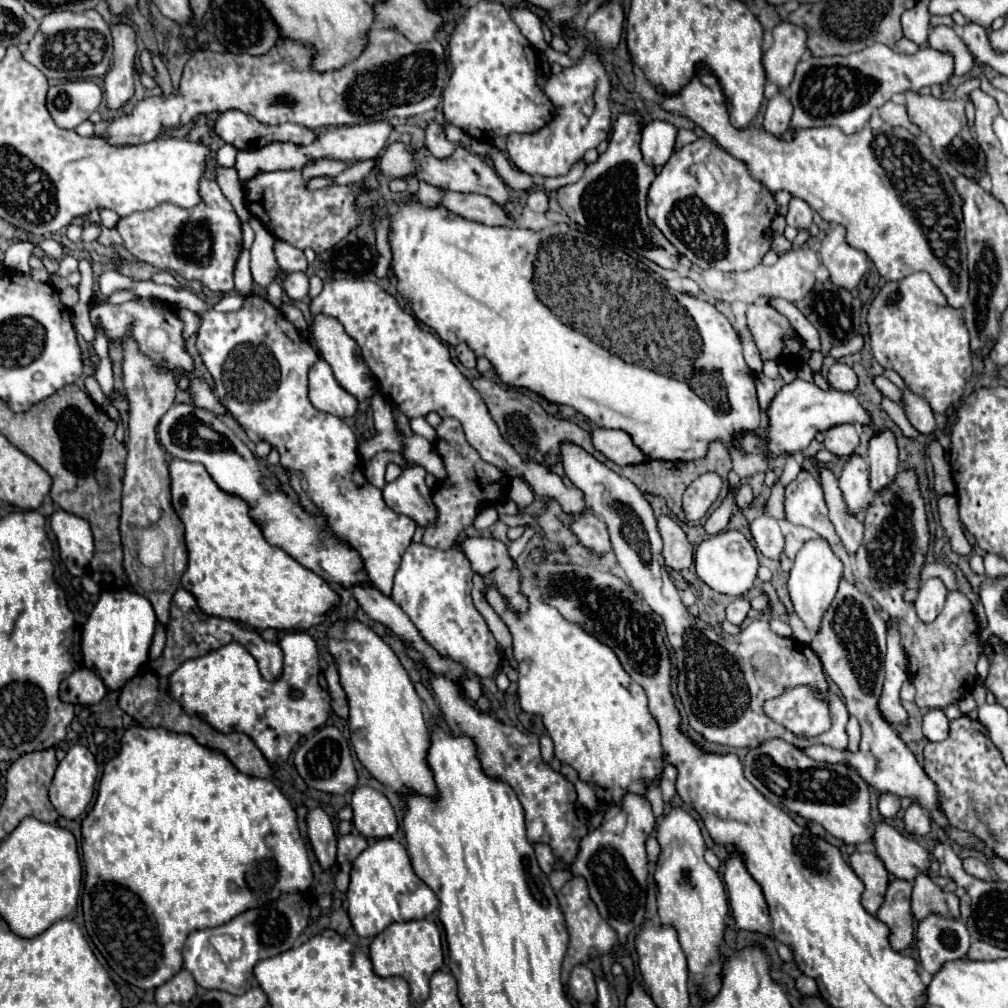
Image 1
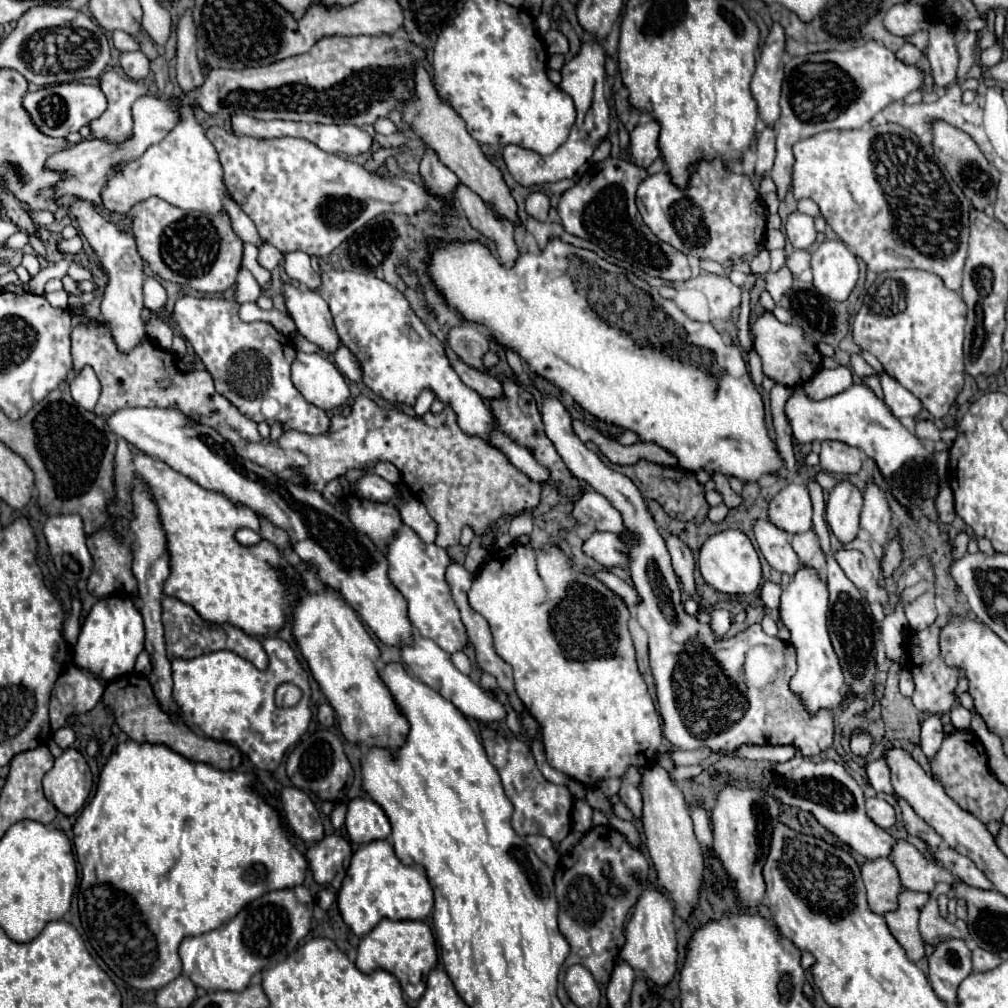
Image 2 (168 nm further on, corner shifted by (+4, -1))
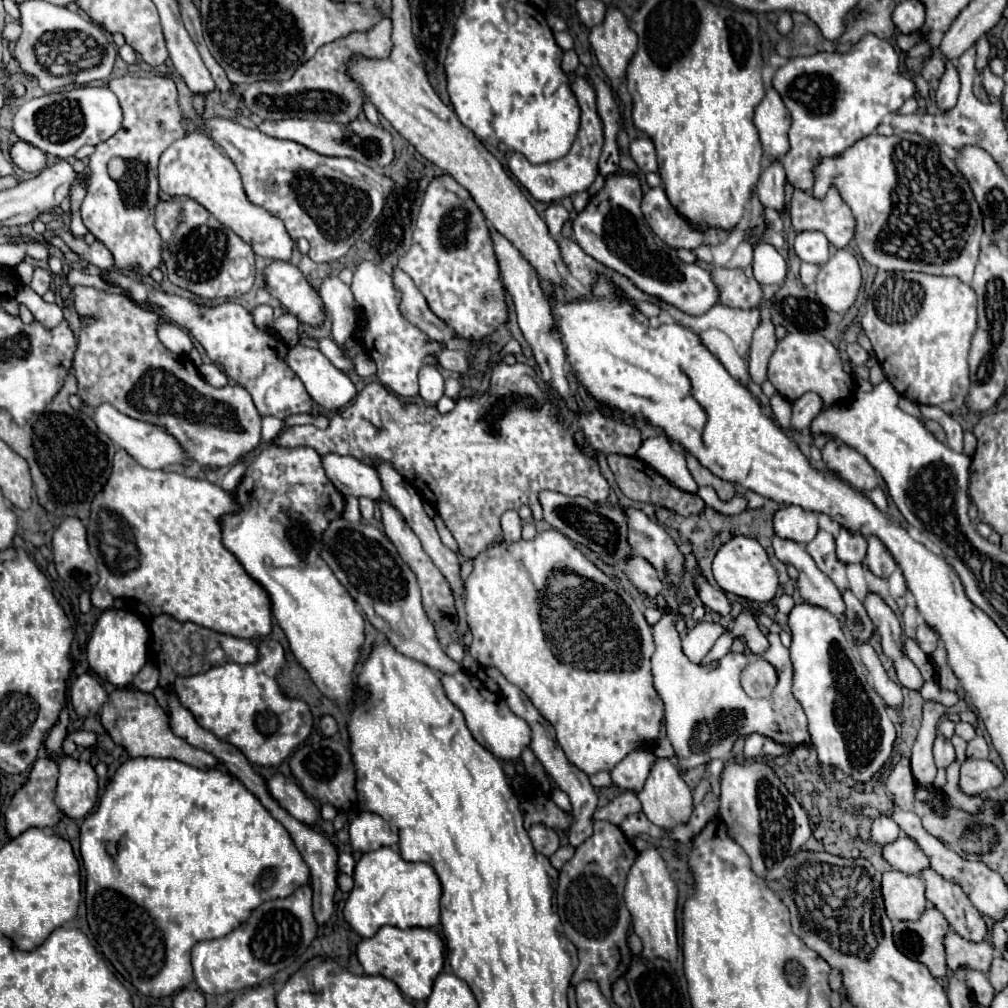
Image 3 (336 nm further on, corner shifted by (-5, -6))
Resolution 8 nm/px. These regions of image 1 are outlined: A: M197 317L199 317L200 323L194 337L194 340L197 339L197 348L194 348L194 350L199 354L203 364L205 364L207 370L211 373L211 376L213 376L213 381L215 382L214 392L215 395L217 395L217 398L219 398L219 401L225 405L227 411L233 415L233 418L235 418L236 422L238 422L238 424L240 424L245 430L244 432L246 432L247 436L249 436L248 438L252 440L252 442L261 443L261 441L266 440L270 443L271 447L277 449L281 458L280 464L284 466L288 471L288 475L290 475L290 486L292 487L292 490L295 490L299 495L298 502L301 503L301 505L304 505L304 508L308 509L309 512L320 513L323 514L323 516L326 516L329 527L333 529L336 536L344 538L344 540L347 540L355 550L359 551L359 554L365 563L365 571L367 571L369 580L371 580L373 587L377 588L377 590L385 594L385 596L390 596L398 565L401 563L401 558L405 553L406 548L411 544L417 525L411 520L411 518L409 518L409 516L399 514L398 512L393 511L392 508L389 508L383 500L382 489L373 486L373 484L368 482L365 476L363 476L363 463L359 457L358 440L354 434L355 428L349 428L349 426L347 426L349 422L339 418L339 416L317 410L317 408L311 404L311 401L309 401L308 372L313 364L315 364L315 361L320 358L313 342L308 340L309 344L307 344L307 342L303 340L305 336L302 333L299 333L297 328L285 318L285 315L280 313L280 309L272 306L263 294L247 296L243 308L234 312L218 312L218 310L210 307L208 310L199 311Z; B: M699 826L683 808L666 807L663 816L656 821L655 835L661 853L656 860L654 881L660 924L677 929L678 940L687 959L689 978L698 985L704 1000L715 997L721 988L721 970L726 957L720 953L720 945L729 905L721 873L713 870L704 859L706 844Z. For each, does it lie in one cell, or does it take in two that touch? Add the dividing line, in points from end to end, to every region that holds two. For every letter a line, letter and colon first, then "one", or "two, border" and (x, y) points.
A: one
B: one

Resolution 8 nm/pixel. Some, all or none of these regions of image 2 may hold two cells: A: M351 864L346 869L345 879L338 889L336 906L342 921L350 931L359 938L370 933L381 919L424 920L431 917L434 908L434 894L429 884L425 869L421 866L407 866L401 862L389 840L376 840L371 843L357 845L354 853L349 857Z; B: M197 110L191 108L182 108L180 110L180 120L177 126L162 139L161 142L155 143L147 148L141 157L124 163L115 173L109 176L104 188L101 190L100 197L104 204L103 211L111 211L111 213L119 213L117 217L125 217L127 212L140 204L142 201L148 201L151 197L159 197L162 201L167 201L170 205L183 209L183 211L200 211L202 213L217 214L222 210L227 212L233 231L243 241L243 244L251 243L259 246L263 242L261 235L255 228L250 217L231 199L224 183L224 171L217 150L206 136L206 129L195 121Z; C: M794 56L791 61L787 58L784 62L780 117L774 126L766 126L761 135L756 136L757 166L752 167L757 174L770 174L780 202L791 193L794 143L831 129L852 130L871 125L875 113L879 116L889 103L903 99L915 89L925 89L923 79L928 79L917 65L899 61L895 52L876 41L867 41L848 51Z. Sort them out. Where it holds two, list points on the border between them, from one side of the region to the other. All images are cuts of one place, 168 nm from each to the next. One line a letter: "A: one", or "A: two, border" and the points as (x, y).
A: one
B: one
C: two, border (774, 126), (775, 155), (773, 164), (769, 169), (770, 173)

